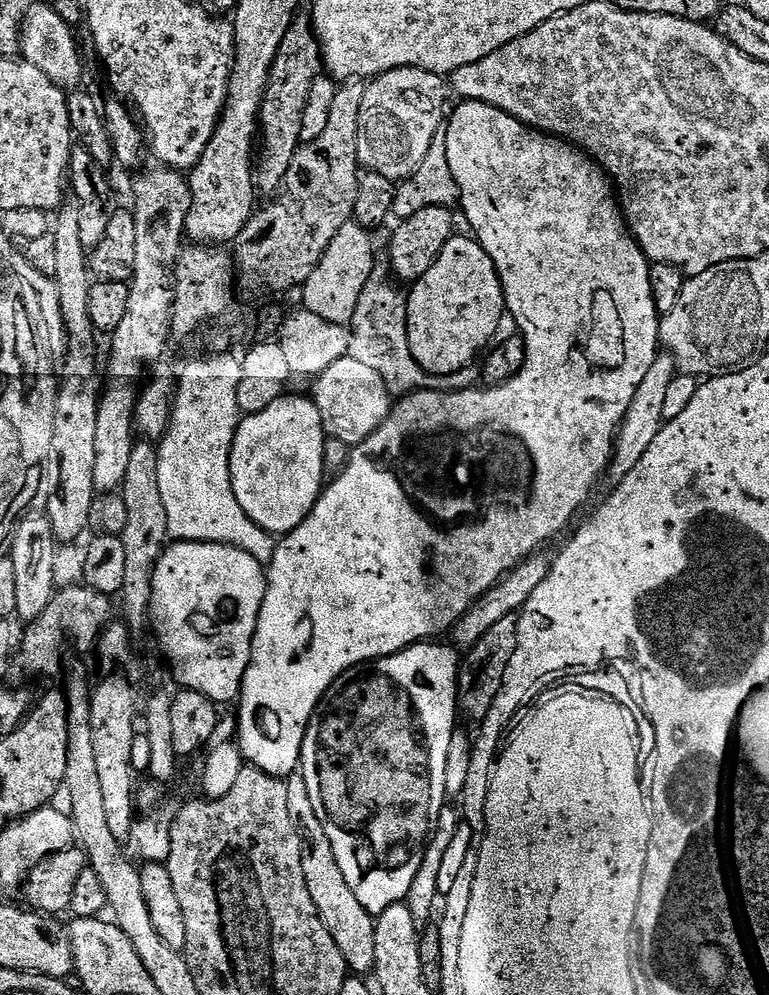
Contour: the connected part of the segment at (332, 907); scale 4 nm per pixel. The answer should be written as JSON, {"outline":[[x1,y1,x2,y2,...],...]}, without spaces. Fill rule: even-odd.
{"outline":[[298,772,293,773,287,779,286,786,290,814,297,821,309,842,309,848,305,851,303,858,303,874,306,875,307,890,314,900,315,906,318,907,324,924,338,943,338,948,342,950,349,969,358,976,364,976,366,972,371,973,376,967,375,917,371,916,362,906,354,892,350,890,350,886,347,885,346,878,338,867,337,855,334,854,333,847,330,846,330,840,326,838,325,828,314,812,313,802,310,799,304,776]]}

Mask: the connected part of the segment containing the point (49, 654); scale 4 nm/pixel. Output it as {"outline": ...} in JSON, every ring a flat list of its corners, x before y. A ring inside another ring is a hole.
{"outline":[[83,582,64,588,44,609,40,617,24,632,24,641,18,644,18,660,32,676,52,676,64,660,64,643,73,640,82,651,88,652,97,647,105,628,113,623,113,597,107,592,89,588]]}

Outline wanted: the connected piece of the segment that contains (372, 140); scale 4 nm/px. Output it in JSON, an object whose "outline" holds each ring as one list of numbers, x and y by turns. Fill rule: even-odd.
{"outline":[[399,68,398,70,390,70,386,74,375,77,364,89,362,114,360,115,360,125,358,126,358,158,360,159,361,169,382,174,382,178,393,182,404,182,407,181,409,176,413,176,418,170,418,166,422,166,422,158,426,158,432,143,441,135,442,125,446,120,446,108,444,112,444,88,446,92,445,77,433,72,427,72,421,68]]}

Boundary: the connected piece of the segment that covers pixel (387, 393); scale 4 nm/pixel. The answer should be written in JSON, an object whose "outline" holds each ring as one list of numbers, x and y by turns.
{"outline":[[351,354,334,362,324,373,315,377,314,384,314,399,318,412,322,414,325,433,338,442,346,442,350,446,366,442,366,438,374,435,392,414,394,396,382,374,358,362,358,358]]}

